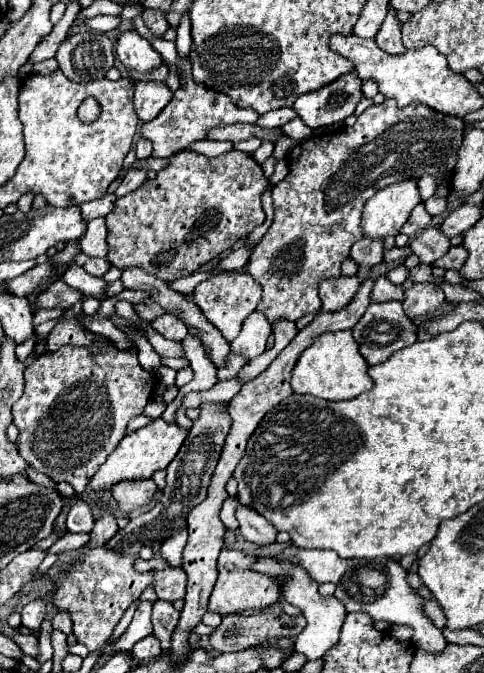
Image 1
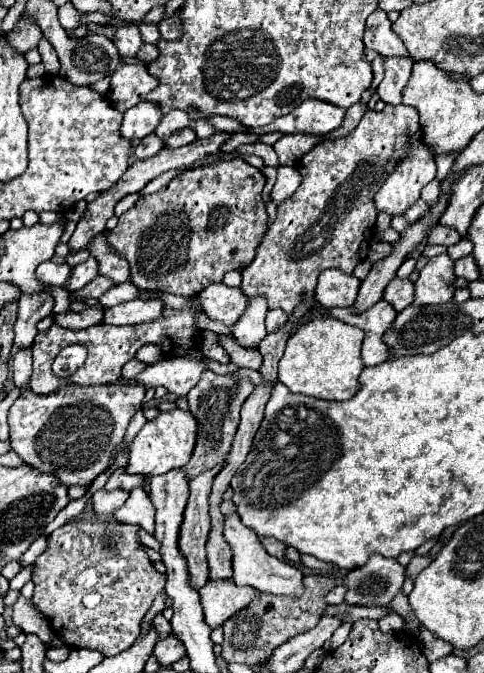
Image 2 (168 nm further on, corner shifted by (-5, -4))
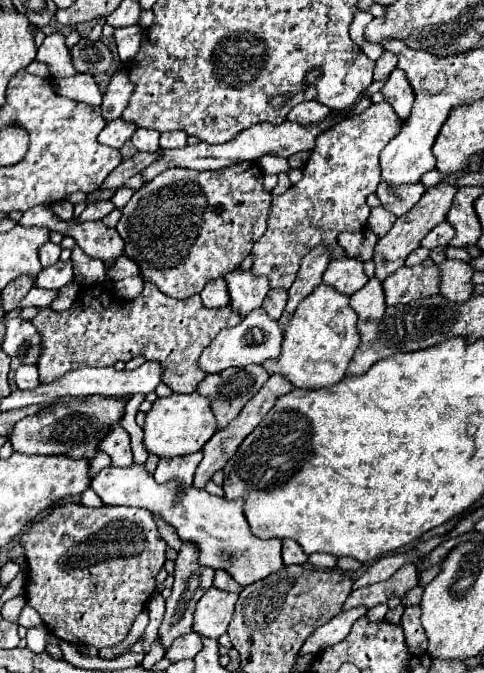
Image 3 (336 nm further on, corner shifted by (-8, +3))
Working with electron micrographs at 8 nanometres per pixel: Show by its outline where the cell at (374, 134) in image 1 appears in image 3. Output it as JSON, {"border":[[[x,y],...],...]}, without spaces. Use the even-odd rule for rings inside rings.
{"border":[[[380,102],[380,104],[372,104],[368,110],[364,110],[358,116],[338,122],[338,126],[334,124],[324,134],[320,134],[316,138],[314,148],[310,150],[310,160],[302,168],[304,178],[298,184],[290,186],[284,194],[272,198],[272,208],[268,212],[268,230],[264,232],[260,242],[256,242],[256,246],[252,250],[254,264],[252,264],[250,272],[254,276],[266,276],[270,280],[270,288],[288,290],[296,278],[300,260],[316,246],[326,246],[332,260],[346,258],[348,254],[338,244],[338,234],[344,230],[346,232],[366,230],[366,222],[368,222],[368,214],[370,214],[370,206],[366,204],[366,198],[372,192],[376,192],[376,188],[380,184],[380,164],[378,164],[380,152],[388,144],[388,140],[400,132],[404,122],[406,120],[400,120],[392,112],[392,106],[388,106],[388,102]]]}

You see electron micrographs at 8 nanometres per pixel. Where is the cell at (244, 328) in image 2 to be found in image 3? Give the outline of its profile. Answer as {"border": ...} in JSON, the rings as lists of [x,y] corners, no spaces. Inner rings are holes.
{"border":[[[236,268],[236,272],[226,274],[224,276],[226,284],[228,284],[228,292],[232,298],[232,310],[246,318],[252,310],[262,308],[264,298],[268,294],[268,280],[260,278],[260,276],[252,276],[250,272],[240,272]]]}

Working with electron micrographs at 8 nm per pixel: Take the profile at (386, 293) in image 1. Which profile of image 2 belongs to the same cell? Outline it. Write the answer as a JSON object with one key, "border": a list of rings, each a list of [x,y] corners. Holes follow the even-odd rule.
{"border":[[[395,277],[387,285],[385,295],[383,295],[383,299],[389,301],[395,307],[395,311],[403,311],[407,305],[411,305],[413,297],[415,297],[413,283],[409,279],[399,279],[399,277]]]}

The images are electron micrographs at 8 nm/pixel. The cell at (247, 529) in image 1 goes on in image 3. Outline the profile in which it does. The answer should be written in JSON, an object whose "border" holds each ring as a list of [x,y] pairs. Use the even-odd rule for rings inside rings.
{"border":[[[288,538],[282,540],[282,560],[286,564],[304,564],[306,558],[308,556],[302,552],[302,548],[294,540],[288,540]]]}

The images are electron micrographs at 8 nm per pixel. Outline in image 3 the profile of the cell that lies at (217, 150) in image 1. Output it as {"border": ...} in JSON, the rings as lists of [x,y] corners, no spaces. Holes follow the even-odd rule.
{"border":[[[316,100],[296,104],[296,108],[292,108],[288,112],[288,120],[296,122],[296,124],[318,124],[328,116],[330,116],[328,106],[324,106],[324,104],[316,102]]]}

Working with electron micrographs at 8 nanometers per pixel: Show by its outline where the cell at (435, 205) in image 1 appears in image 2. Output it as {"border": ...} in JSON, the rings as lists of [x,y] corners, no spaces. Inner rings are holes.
{"border":[[[433,179],[423,191],[421,191],[421,199],[423,201],[427,201],[427,203],[433,203],[433,201],[437,201],[439,199],[439,181],[437,179]]]}

